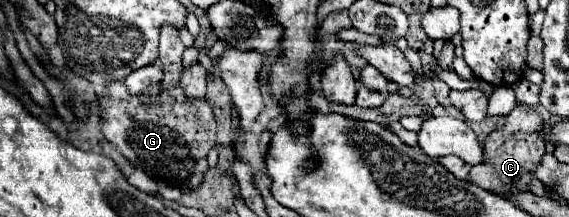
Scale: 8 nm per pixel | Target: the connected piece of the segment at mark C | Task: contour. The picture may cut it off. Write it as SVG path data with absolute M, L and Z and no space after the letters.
M517 105L505 119L505 125L497 127L487 139L485 139L485 151L483 151L483 163L471 167L471 183L501 193L505 189L527 189L543 153L545 153L545 139L539 135L539 131L545 129L545 121L541 115L525 105Z

